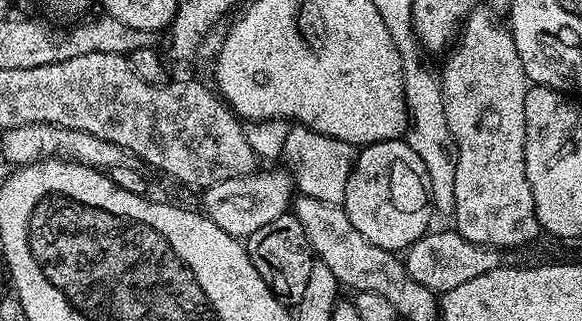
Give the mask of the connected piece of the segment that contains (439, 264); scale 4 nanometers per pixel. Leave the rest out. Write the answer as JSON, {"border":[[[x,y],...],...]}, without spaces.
{"border":[[[427,231],[422,234],[419,241],[413,241],[410,248],[405,250],[404,260],[408,275],[412,275],[412,279],[416,279],[416,283],[428,287],[435,295],[452,291],[488,271],[496,271],[515,264],[515,250],[468,243],[468,239],[461,237],[457,231],[434,232]]]}

